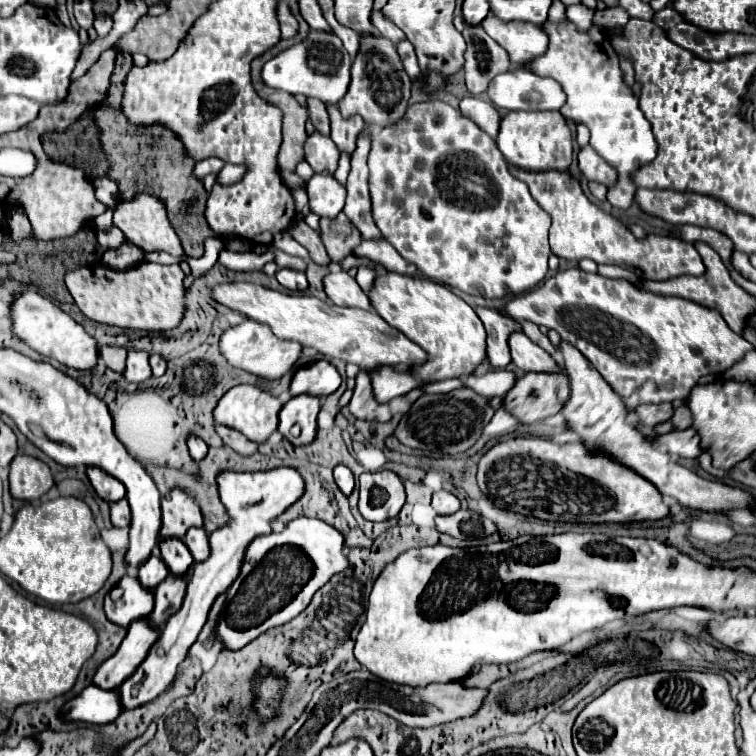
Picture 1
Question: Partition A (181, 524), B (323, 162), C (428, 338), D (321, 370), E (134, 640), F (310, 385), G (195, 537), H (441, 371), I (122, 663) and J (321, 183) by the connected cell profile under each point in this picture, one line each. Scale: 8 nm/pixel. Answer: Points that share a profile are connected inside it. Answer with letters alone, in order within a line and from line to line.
A
B
C H
D F
E I
G
J

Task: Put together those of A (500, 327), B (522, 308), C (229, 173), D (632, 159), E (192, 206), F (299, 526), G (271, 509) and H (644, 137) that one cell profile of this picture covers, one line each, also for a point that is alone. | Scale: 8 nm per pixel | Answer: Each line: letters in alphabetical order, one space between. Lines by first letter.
A
B
C
D H
E
F
G

